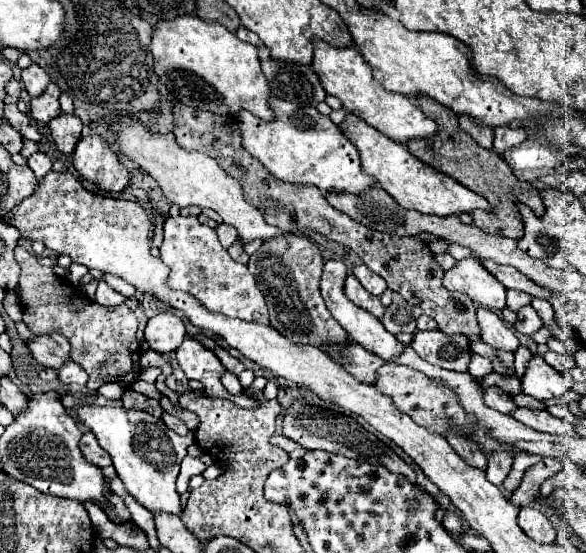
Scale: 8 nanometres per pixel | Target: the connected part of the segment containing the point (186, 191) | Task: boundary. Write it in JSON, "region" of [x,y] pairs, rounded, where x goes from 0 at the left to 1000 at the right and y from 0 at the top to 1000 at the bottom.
{"region":[[[201,212],[198,219],[188,219],[188,226],[198,226],[198,259],[205,262],[205,273],[239,306],[246,306],[270,331],[283,360],[290,360],[304,374],[338,371],[365,378],[382,396],[386,407],[396,407],[406,418],[406,429],[416,439],[427,439],[433,432],[454,436],[485,425],[481,418],[474,418],[474,410],[457,407],[447,396],[447,385],[440,385],[433,374],[427,374],[427,367],[420,367],[410,331],[399,327],[392,316],[386,316],[372,302],[372,295],[355,280],[338,273],[317,273],[297,255],[294,241],[287,244],[263,241],[242,222],[225,219],[218,212]]]}

